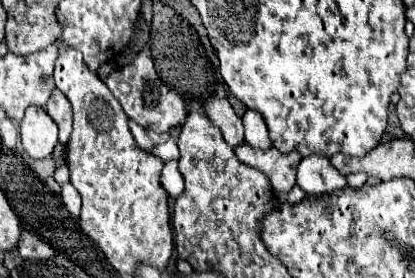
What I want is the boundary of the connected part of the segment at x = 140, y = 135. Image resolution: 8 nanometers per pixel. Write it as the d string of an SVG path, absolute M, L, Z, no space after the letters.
M128 120L128 126L130 126L130 132L132 132L138 146L142 146L142 148L152 148L154 146L154 142L148 138L146 130L142 130L134 120Z

